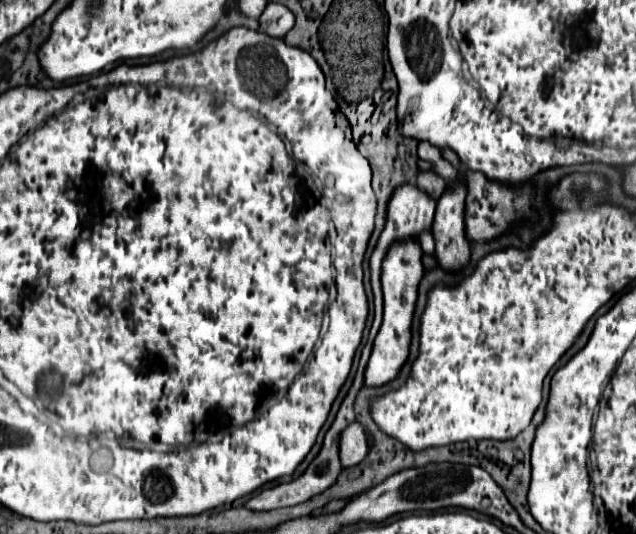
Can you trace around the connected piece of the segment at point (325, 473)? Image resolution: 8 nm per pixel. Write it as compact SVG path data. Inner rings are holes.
M349 408L349 410L345 410L345 412L349 412L349 414L345 414L345 416L341 416L341 414L339 414L339 418L335 420L335 424L333 424L333 426L329 428L329 432L325 434L323 448L321 448L321 452L317 454L317 458L309 464L309 468L305 470L305 474L301 474L299 478L295 478L295 480L291 480L291 482L277 484L277 486L273 486L273 488L263 490L261 494L253 496L253 498L251 498L245 506L247 506L249 510L273 510L273 508L285 508L285 506L295 506L295 504L301 504L301 502L309 500L311 496L325 492L325 490L327 490L327 488L329 488L329 486L337 480L339 472L343 470L341 460L339 460L339 436L341 436L341 432L347 428L347 424L351 424L351 422L355 420L353 408Z

